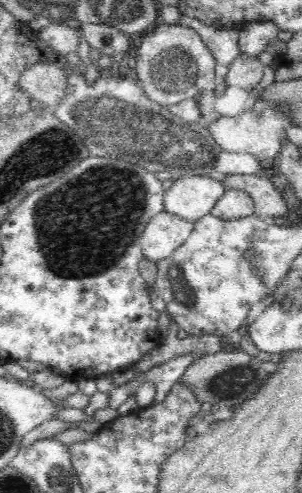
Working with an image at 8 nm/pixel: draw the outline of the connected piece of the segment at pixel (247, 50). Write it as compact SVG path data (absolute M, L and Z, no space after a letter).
M273 22L250 23L239 31L239 50L248 56L258 57L266 52L266 46L277 38L279 31Z

